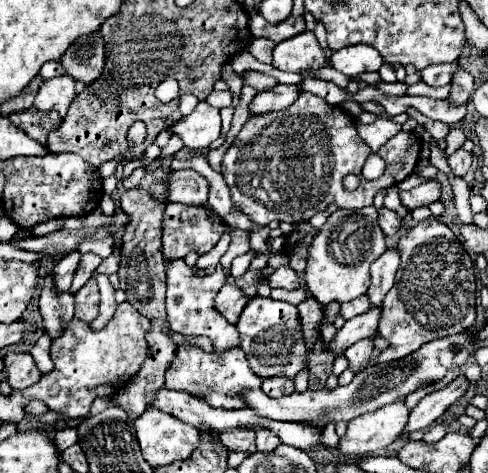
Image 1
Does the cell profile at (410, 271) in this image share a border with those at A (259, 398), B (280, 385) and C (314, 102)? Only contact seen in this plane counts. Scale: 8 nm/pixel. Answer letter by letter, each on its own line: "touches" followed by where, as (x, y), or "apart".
A: touches (426, 343)
B: apart
C: apart

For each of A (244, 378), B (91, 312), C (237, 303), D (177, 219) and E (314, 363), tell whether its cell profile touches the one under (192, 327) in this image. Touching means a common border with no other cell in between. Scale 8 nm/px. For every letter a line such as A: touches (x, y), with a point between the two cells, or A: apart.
A: touches (227, 350)
B: apart
C: touches (217, 310)
D: touches (174, 259)
E: touches (238, 334)

